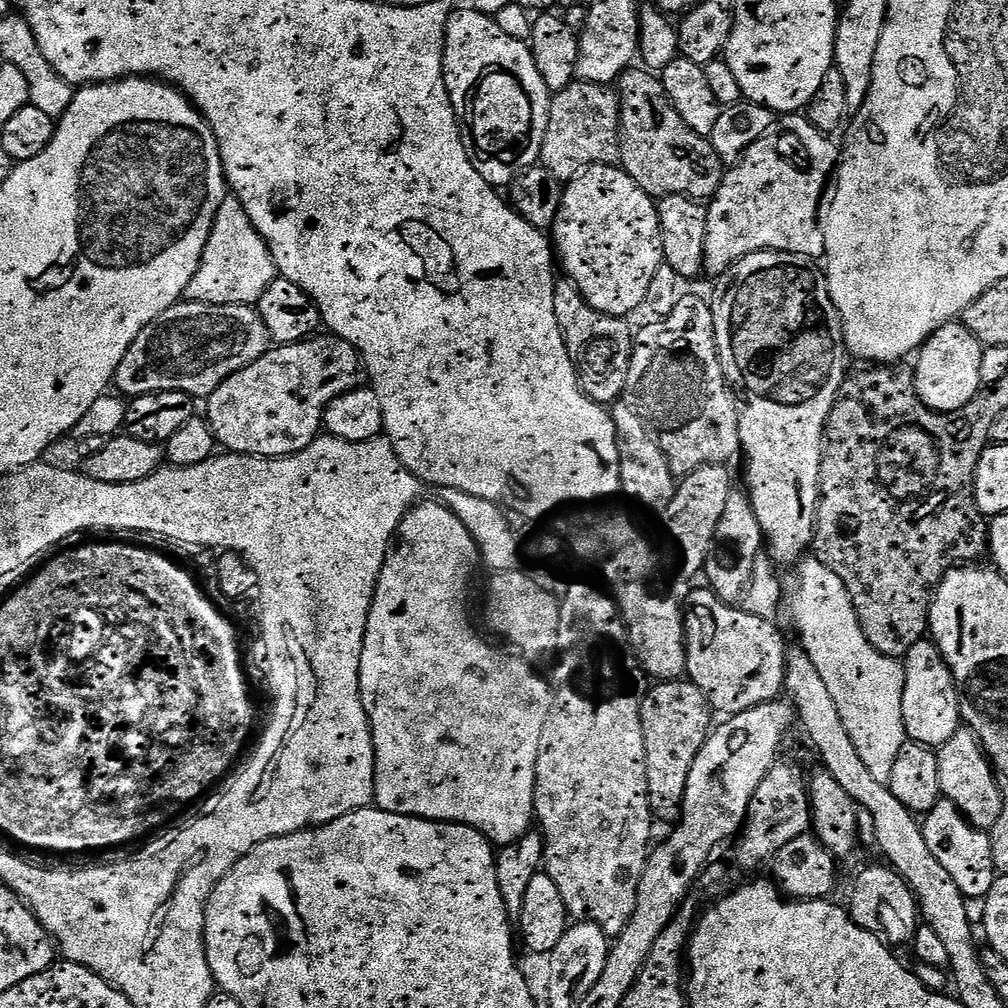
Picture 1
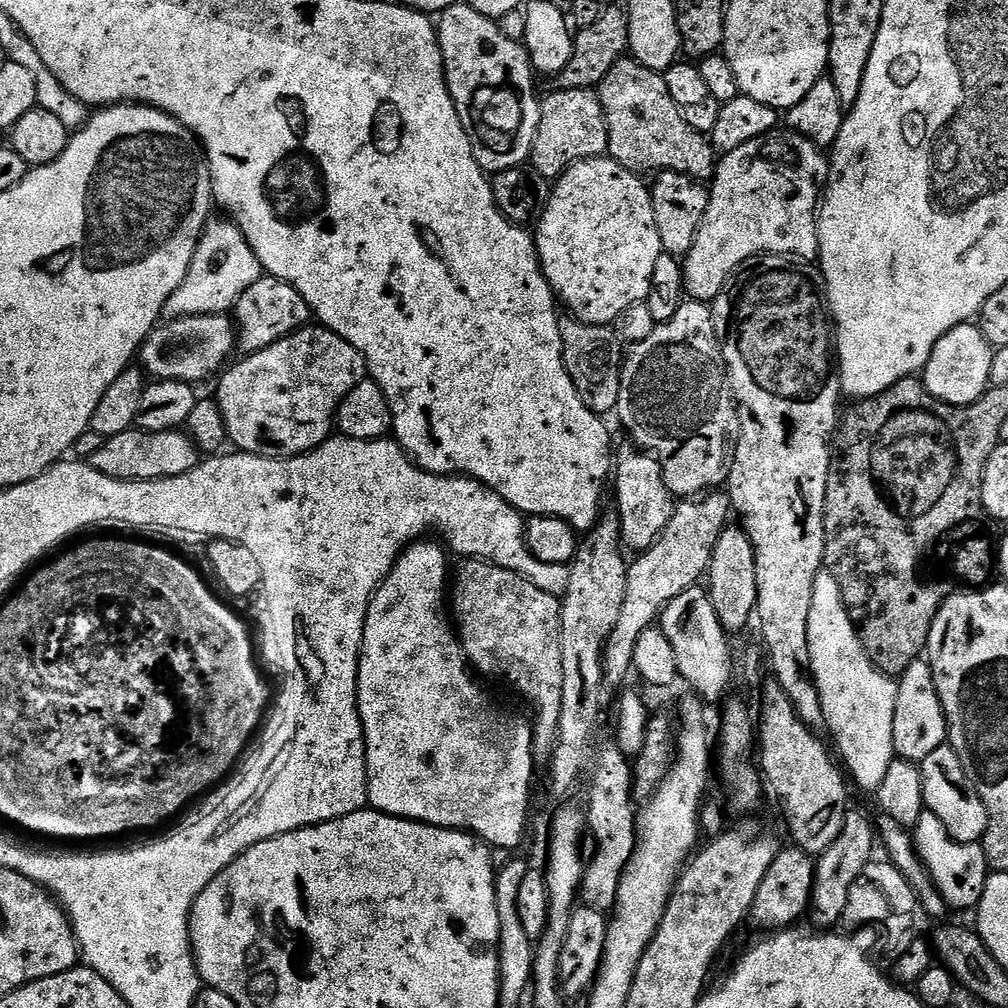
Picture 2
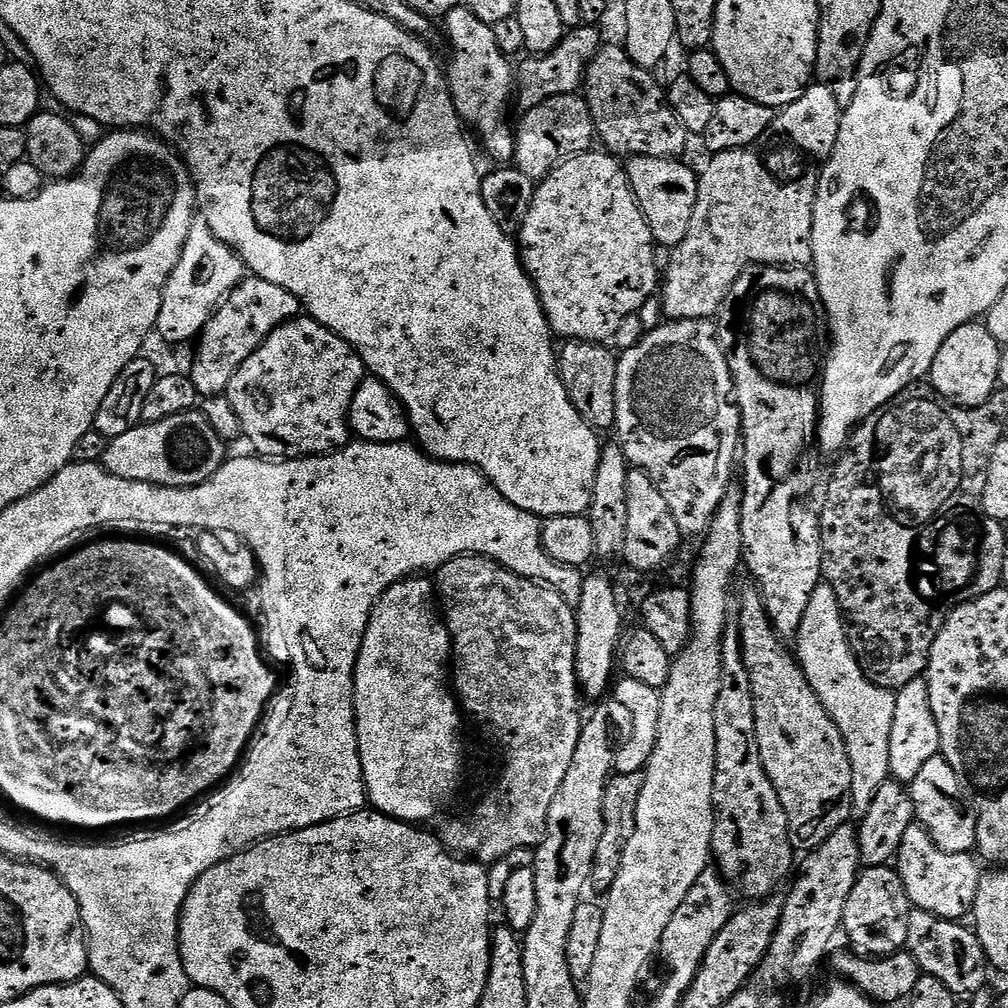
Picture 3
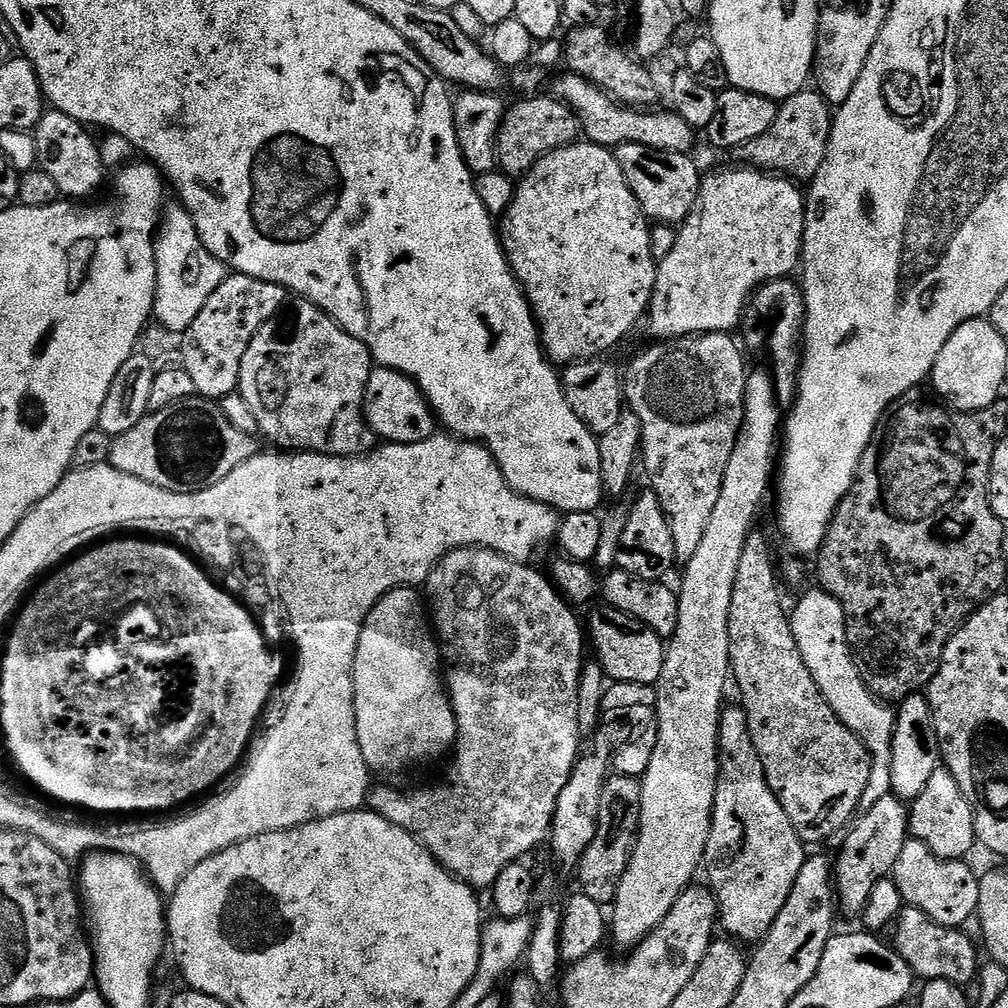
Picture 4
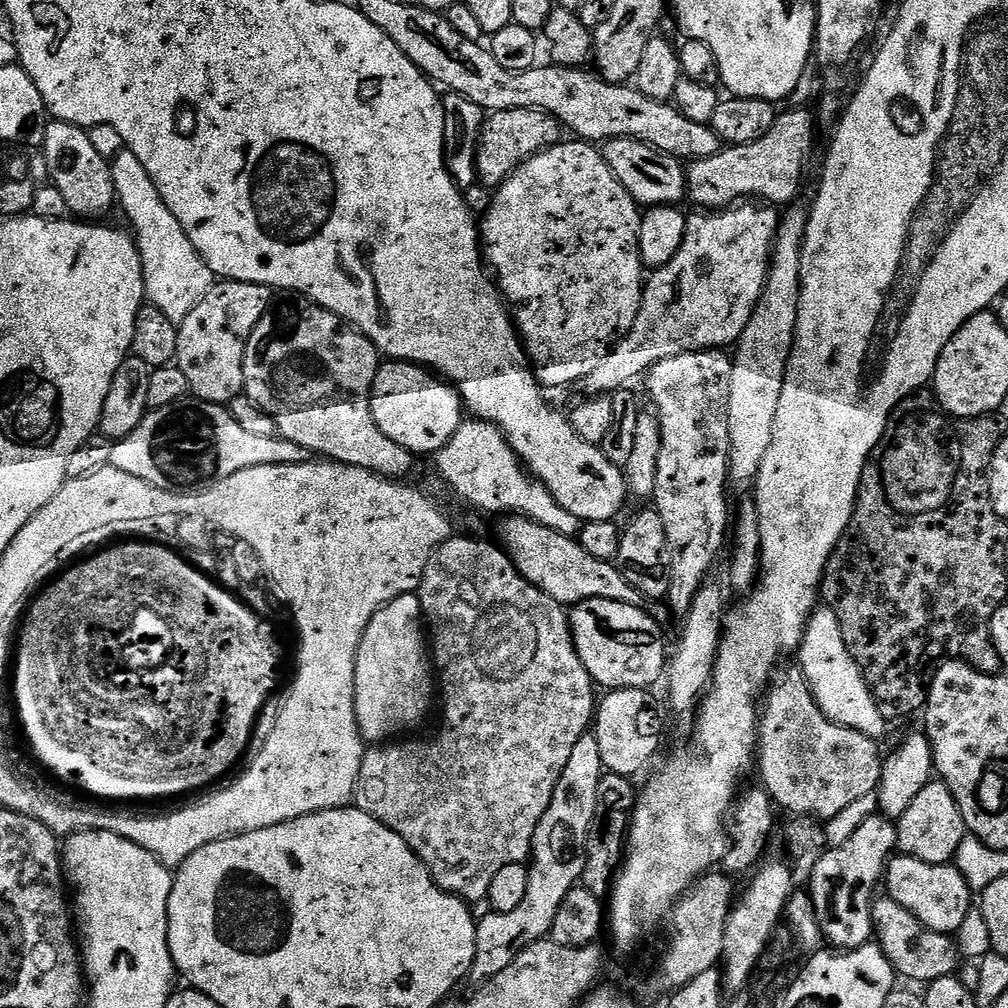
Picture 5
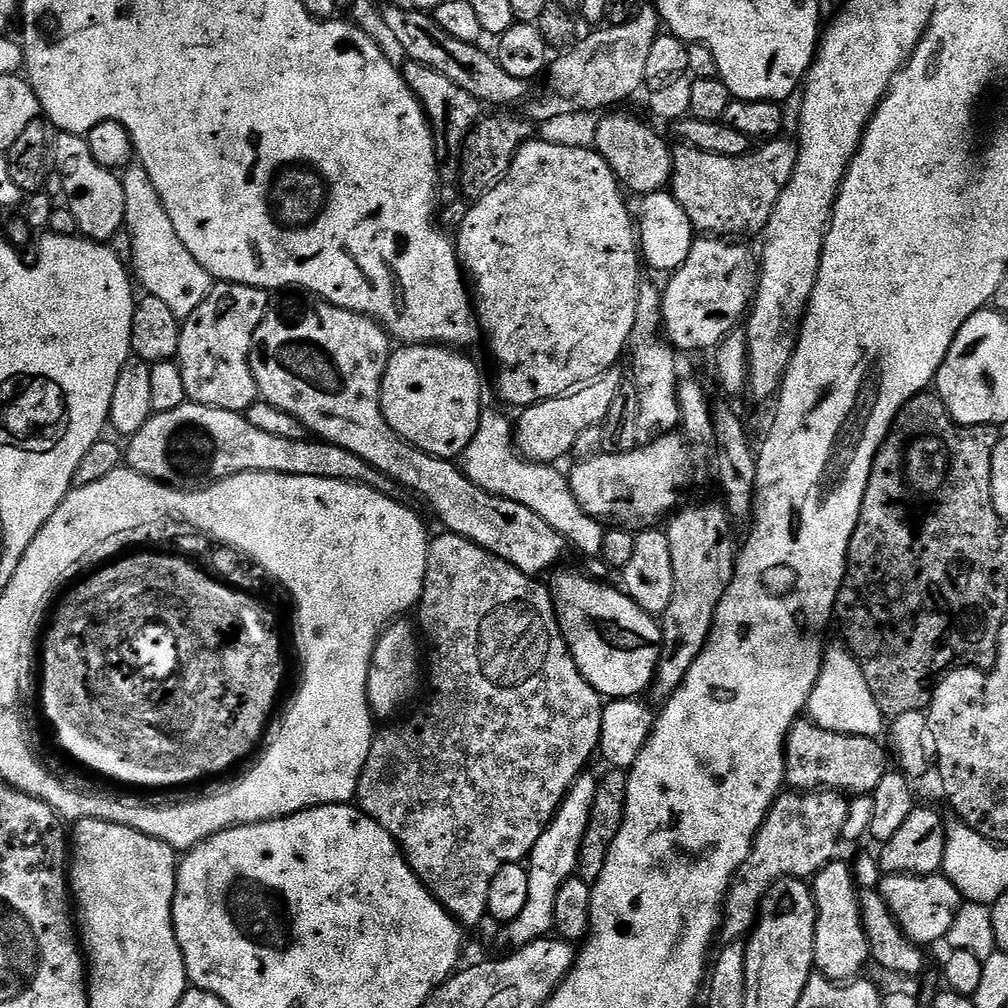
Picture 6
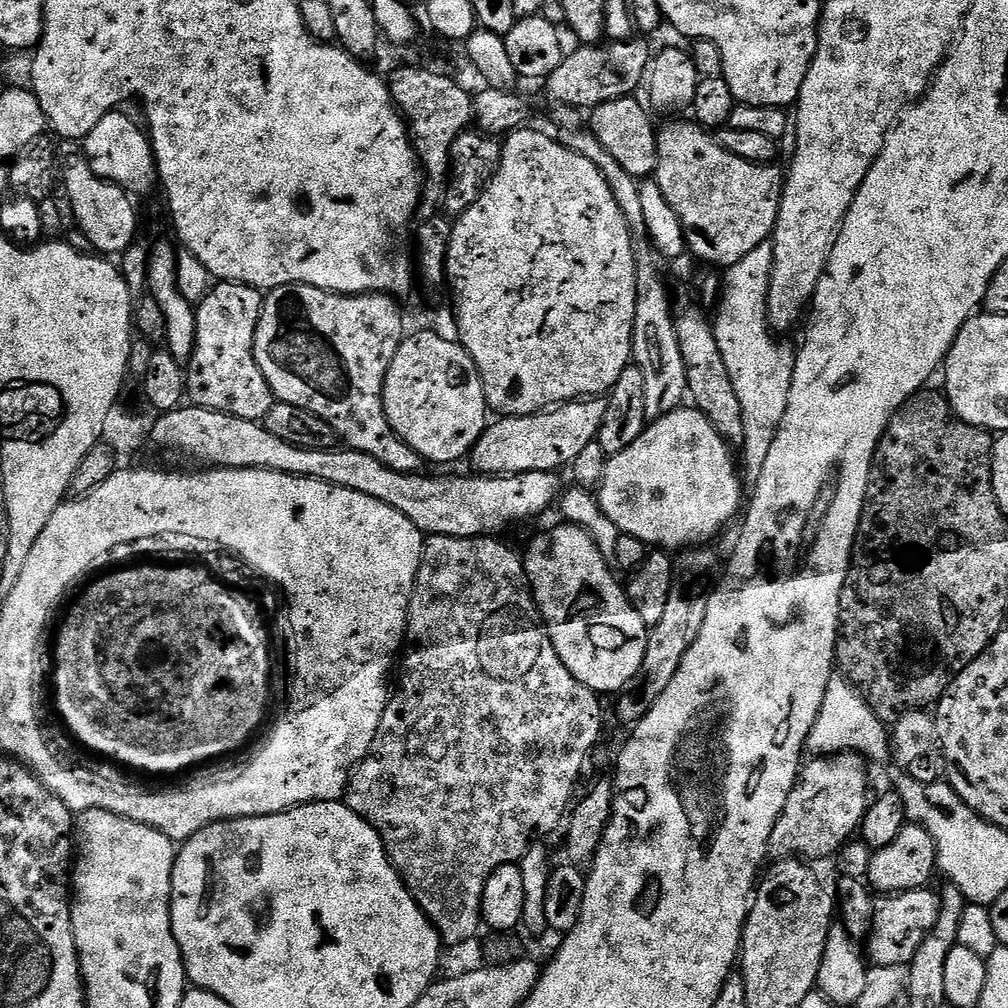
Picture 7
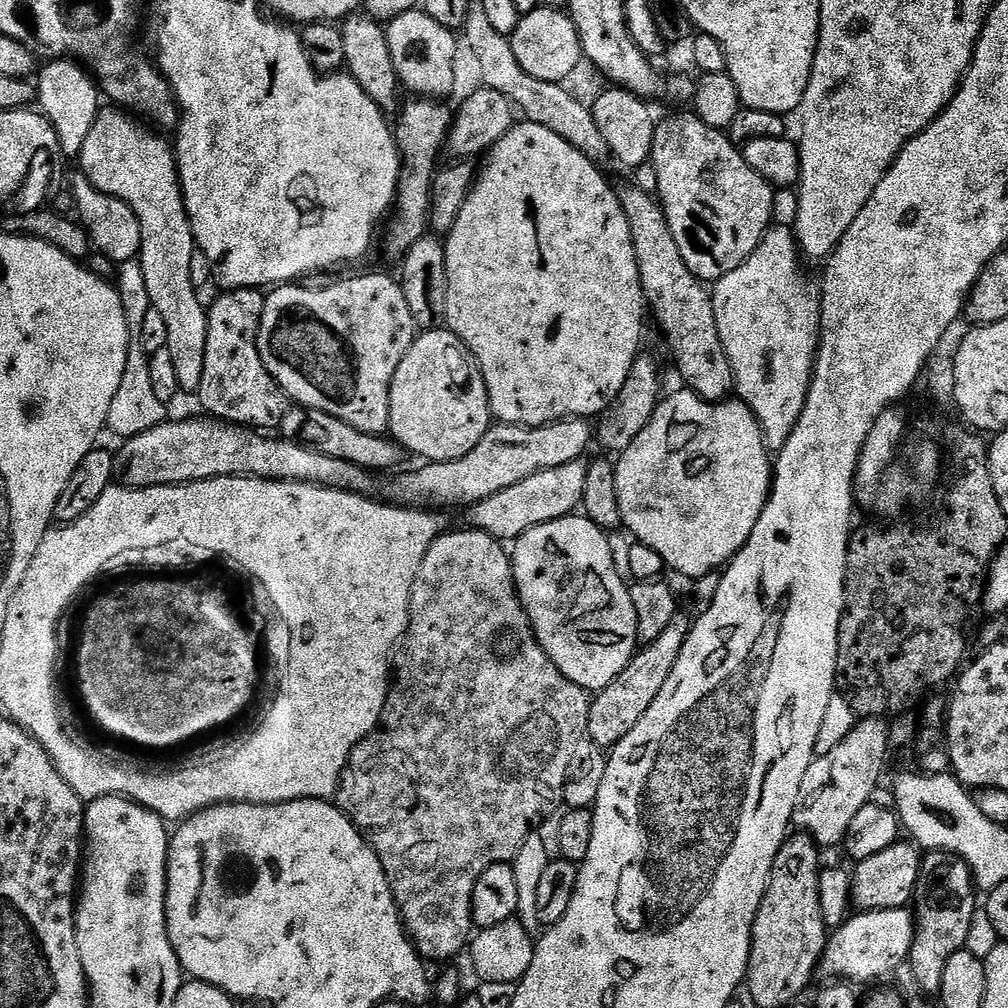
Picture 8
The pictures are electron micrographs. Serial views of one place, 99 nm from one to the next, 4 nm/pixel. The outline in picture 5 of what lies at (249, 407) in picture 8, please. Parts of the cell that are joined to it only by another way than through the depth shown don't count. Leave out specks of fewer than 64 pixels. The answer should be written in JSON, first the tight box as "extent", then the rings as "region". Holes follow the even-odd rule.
{"extent":[175,279,273,406],"region":[[[221,279],[213,284],[202,300],[190,310],[189,316],[178,325],[175,363],[182,370],[182,374],[186,374],[191,395],[197,401],[228,406],[244,392],[244,346],[258,322],[268,313],[273,303],[272,296],[273,289],[267,288],[265,284]]]}

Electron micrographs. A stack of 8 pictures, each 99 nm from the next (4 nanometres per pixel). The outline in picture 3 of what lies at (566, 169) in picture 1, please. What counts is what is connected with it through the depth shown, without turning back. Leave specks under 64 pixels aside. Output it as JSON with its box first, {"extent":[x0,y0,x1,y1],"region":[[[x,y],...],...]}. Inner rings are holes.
{"extent":[514,92,598,182],"region":[[[575,92],[550,98],[550,102],[542,102],[542,106],[534,106],[534,110],[523,113],[519,118],[520,128],[518,124],[515,129],[514,164],[530,179],[537,182],[544,180],[563,160],[593,151],[598,140],[588,101],[583,95]]]}

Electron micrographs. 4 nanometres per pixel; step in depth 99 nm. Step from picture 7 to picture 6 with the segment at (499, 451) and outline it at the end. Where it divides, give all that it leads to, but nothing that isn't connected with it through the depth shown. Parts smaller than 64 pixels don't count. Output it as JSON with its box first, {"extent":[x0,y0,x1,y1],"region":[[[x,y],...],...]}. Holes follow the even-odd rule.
{"extent":[514,367,622,465],"region":[[[619,367],[610,369],[597,380],[583,385],[562,396],[555,396],[537,404],[529,404],[519,413],[520,421],[514,424],[514,445],[517,453],[533,464],[555,465],[556,460],[571,453],[574,442],[587,428],[598,428],[610,414],[610,406],[614,406],[616,393],[622,387]]]}

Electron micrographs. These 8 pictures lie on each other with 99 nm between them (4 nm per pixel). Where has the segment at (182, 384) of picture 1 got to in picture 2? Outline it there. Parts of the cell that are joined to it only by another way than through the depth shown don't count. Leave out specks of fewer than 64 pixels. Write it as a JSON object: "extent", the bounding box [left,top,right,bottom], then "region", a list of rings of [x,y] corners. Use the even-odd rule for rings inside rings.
{"extent":[138,315,238,386],"region":[[[231,315],[183,316],[177,320],[169,319],[153,328],[140,347],[138,360],[153,381],[181,380],[196,386],[199,380],[207,376],[215,377],[233,359],[232,351],[235,353],[237,348],[238,331]]]}

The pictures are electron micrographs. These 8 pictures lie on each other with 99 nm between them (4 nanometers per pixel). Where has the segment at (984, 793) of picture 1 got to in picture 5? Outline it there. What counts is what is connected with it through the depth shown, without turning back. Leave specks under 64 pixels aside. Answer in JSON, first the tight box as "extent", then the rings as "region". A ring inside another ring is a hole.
{"extent":[895,782,966,864],"region":[[[930,782],[924,787],[918,798],[910,802],[906,814],[895,821],[895,826],[897,849],[905,856],[913,856],[931,864],[949,863],[966,838],[958,802],[952,797],[952,791],[942,782]]]}

